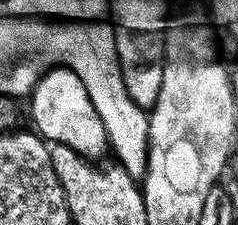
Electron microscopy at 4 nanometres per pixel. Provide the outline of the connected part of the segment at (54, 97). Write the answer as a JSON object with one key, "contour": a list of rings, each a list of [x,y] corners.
{"contour":[[[53,66],[40,75],[30,95],[32,101],[32,122],[35,133],[45,142],[66,144],[74,148],[83,158],[100,160],[104,153],[109,153],[108,133],[102,124],[102,116],[94,112],[94,104],[90,104],[90,92],[86,92],[86,84],[78,80],[74,71],[64,66]]]}

